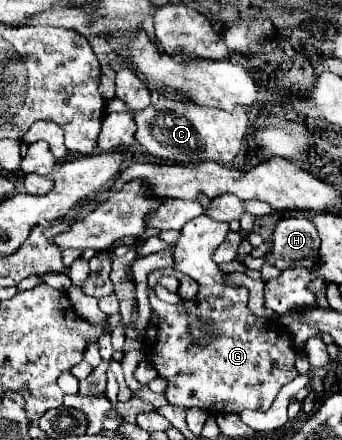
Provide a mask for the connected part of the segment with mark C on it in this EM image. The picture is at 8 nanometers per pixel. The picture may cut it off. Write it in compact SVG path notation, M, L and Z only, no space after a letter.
M151 91L151 105L141 113L133 113L137 131L135 139L143 145L151 155L161 157L171 163L199 163L199 161L215 161L215 163L231 163L239 153L243 139L247 135L247 113L245 109L223 111L223 109L207 109L189 101L173 101L161 95L159 91Z

